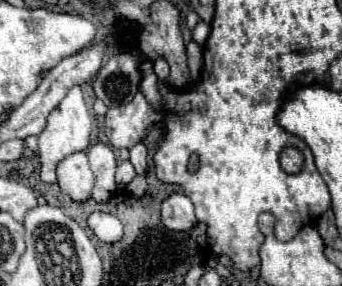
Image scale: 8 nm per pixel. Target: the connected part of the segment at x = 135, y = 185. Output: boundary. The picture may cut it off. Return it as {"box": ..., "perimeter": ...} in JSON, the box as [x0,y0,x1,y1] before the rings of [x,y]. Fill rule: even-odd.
{"box":[127,176,147,198],"perimeter":[[[135,176],[135,178],[129,182],[127,190],[129,190],[129,192],[135,196],[135,198],[141,198],[141,196],[145,194],[145,190],[147,190],[147,184],[145,184],[145,176]]]}

